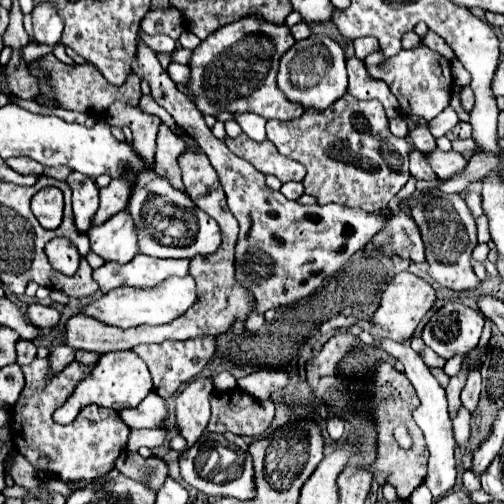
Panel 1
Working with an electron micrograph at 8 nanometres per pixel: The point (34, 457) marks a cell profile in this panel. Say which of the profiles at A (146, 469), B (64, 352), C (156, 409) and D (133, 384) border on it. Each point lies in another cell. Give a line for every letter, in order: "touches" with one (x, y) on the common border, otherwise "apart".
A: touches (117, 457)
B: touches (56, 373)
C: touches (123, 420)
D: touches (83, 408)

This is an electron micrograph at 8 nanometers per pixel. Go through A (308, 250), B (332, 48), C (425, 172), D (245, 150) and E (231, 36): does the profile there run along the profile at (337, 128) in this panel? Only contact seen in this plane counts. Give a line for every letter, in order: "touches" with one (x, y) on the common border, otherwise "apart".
A: touches (352, 207)
B: touches (327, 106)
C: touches (408, 158)
D: touches (288, 157)
E: touches (288, 119)

